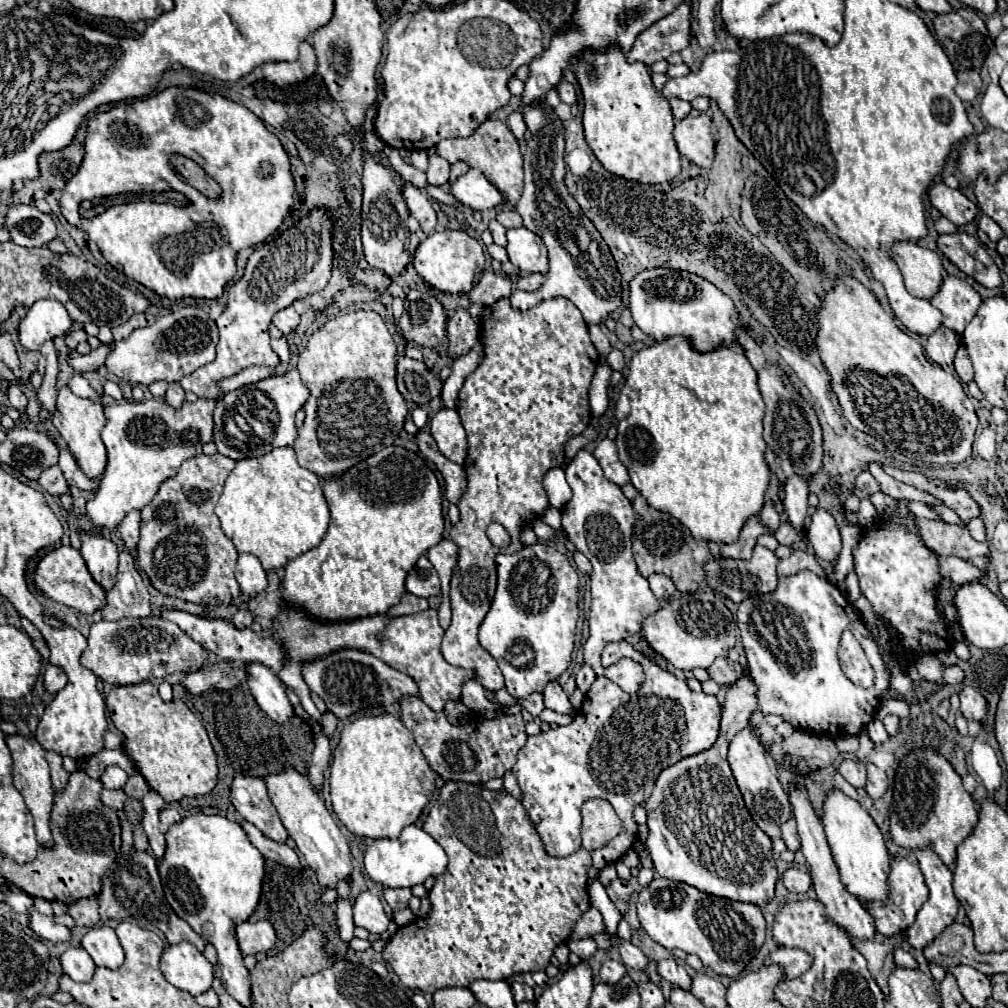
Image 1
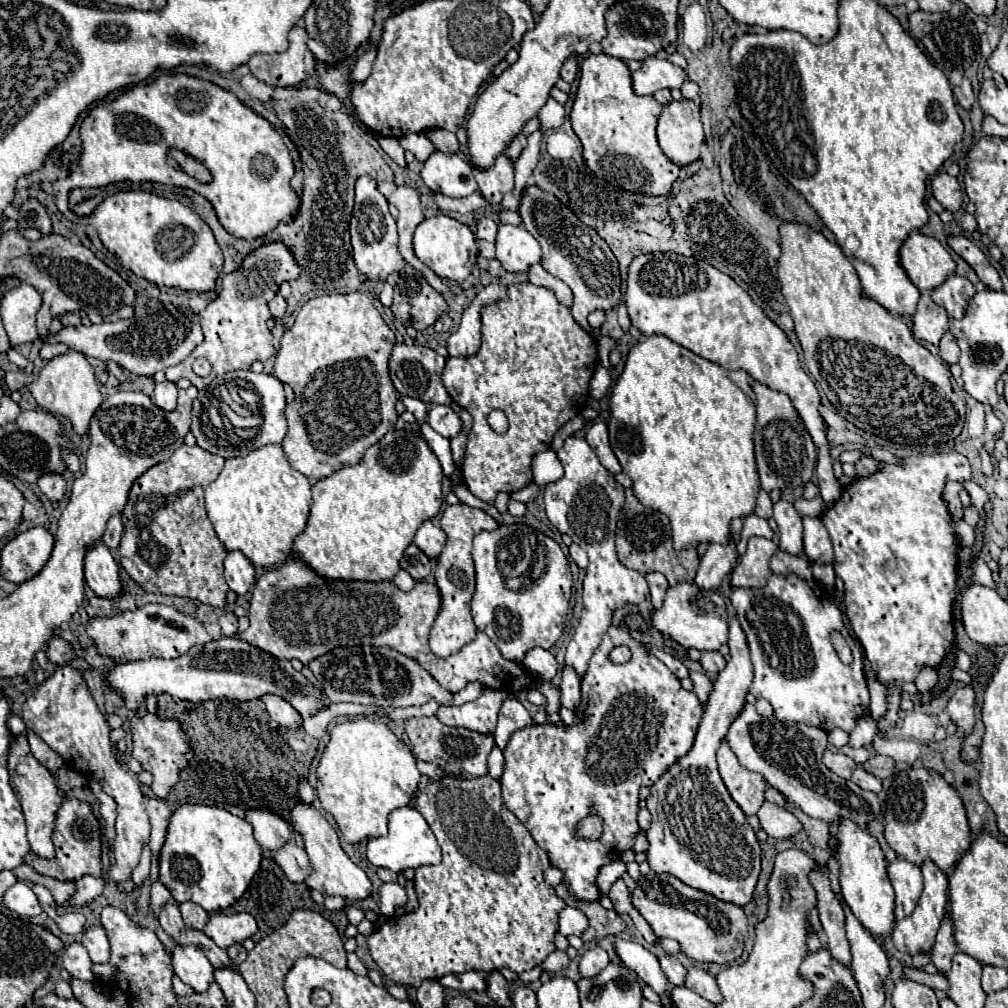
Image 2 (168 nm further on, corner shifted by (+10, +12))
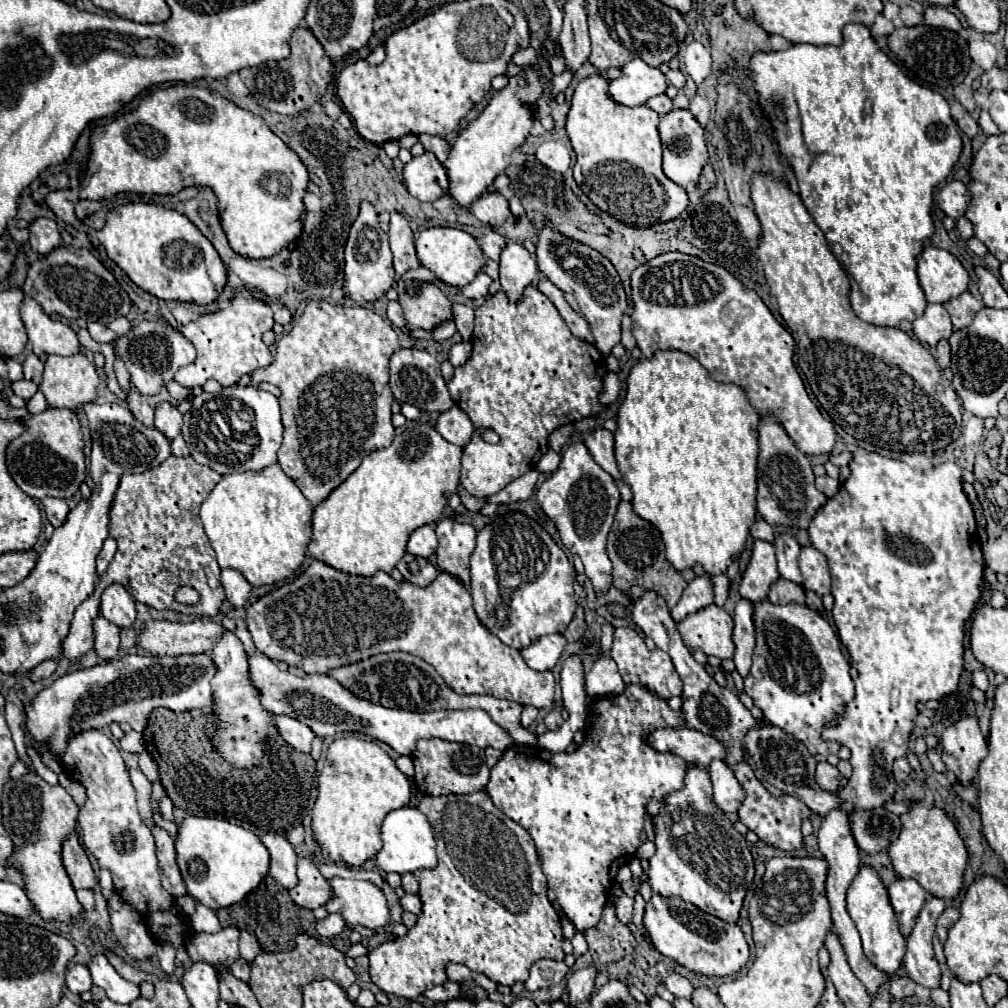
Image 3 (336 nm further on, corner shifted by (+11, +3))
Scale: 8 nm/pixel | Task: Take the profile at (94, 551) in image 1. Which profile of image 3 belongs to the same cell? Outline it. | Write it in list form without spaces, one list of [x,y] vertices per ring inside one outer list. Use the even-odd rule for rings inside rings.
[[[111,583],[101,593],[101,615],[119,627],[131,627],[135,621],[135,599],[123,585]]]

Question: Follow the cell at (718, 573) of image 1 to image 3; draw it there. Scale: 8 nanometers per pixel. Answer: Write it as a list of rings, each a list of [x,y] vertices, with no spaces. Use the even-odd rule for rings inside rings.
[[[755,541],[751,551],[751,561],[741,577],[739,595],[751,603],[763,601],[767,597],[769,585],[779,577],[775,549],[767,541]]]

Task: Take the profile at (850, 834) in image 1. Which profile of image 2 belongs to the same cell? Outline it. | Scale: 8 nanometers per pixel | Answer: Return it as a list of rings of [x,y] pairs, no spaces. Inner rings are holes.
[[[840,820],[838,832],[834,834],[838,838],[838,860],[840,860],[840,886],[842,896],[852,908],[854,916],[860,920],[860,924],[874,936],[886,938],[892,934],[896,926],[894,918],[894,890],[886,874],[886,860],[880,850],[880,844],[876,838],[870,836],[866,828],[856,826],[850,820]]]

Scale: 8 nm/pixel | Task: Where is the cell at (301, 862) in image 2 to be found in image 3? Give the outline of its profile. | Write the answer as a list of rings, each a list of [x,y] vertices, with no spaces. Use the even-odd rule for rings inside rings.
[[[299,857],[297,877],[299,883],[293,889],[289,889],[289,895],[297,905],[307,909],[317,909],[329,901],[331,895],[329,881],[319,873],[319,869],[311,859]]]

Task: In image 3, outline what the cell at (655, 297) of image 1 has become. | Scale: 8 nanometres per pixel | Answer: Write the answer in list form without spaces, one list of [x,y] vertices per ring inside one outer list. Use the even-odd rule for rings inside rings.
[[[665,253],[639,265],[631,275],[631,289],[633,335],[645,357],[651,357],[659,349],[677,349],[691,355],[709,371],[715,381],[739,385],[759,413],[775,413],[777,419],[783,423],[787,435],[803,453],[831,453],[835,445],[835,429],[833,423],[819,413],[817,405],[807,395],[805,385],[793,365],[795,341],[791,333],[775,321],[775,317],[755,291],[743,287],[723,267],[683,253]]]

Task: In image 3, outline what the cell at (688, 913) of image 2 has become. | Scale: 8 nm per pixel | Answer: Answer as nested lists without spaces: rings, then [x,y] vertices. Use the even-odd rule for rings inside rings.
[[[653,893],[645,905],[643,925],[659,953],[675,959],[679,965],[695,973],[707,977],[729,977],[741,971],[749,961],[749,945],[737,925],[725,923],[679,897],[661,897]]]

